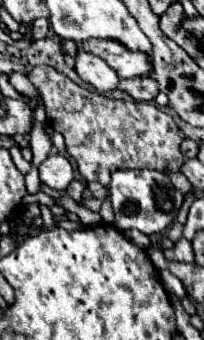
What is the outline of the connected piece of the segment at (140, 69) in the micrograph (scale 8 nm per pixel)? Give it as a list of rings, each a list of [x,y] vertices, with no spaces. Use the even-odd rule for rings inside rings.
[[[87,40],[83,48],[103,58],[119,74],[119,78],[139,78],[139,76],[149,76],[153,72],[147,54],[127,50],[117,40]]]

